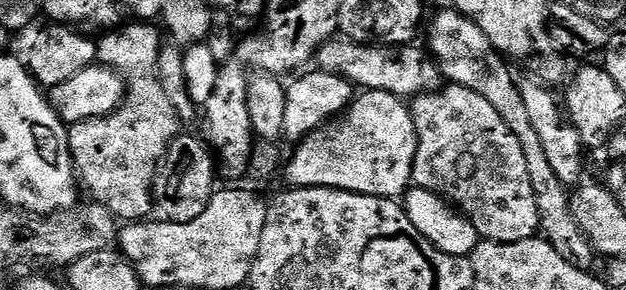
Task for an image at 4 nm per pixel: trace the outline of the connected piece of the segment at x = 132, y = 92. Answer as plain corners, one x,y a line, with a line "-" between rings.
132,21
132,22
133,23
129,23
129,24
127,24
128,22
126,22
124,25
118,26
116,29
106,30
104,32
104,34
102,34
105,36
103,36
102,39
98,38
96,40
98,60
100,60
100,62
102,64
104,64
104,66
112,67
112,68
120,71
124,80
125,80
125,89
127,92
125,100
122,101
121,104
119,104
118,107
116,107
116,109
114,109
113,112
111,112
111,114
109,114
109,115
104,115
103,117
95,117
94,119
88,119
87,121
83,121
82,123
74,123
74,124
72,124
72,126
70,126
68,128
69,152
71,154
73,154
73,165
74,165
76,174
79,176
80,182
83,184
83,187
84,187
83,182
85,182
86,189
89,190
91,194
93,194
93,195
90,195
92,202
102,203
104,205
104,207
107,208
107,210
109,210
109,212
111,214
113,214
114,217
116,217
119,221
145,221
145,220
148,220
150,218
150,216
152,216
154,214
154,210
153,210
153,182
157,180
157,168
160,167
161,160
164,159
165,154
167,153
167,149
171,145
171,141
173,139
177,138
178,135
182,134
182,131
183,131
183,120
179,117
179,113
175,113
175,105
171,105
171,100
169,100
167,98
167,93
163,93
163,85
159,85
159,69
157,68
157,66
159,65
159,53
161,52
162,46
163,46
163,40
161,40
161,35
159,32
156,31
155,28
153,28
154,24
152,22
149,22
149,21

